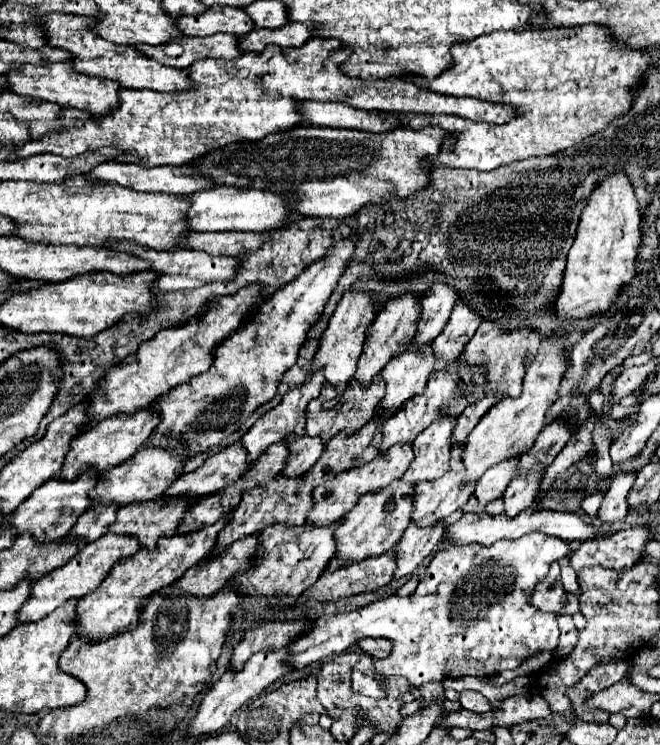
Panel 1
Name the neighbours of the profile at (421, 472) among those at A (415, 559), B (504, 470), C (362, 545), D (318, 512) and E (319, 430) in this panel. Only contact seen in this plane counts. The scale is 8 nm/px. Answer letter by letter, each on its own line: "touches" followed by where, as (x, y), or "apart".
A: apart
B: apart
C: touches (407, 482)
D: touches (410, 462)
E: apart

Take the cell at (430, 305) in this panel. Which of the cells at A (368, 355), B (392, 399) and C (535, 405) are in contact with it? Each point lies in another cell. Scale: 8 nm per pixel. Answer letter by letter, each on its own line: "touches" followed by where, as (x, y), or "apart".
A: touches (417, 319)
B: touches (420, 346)
C: apart

